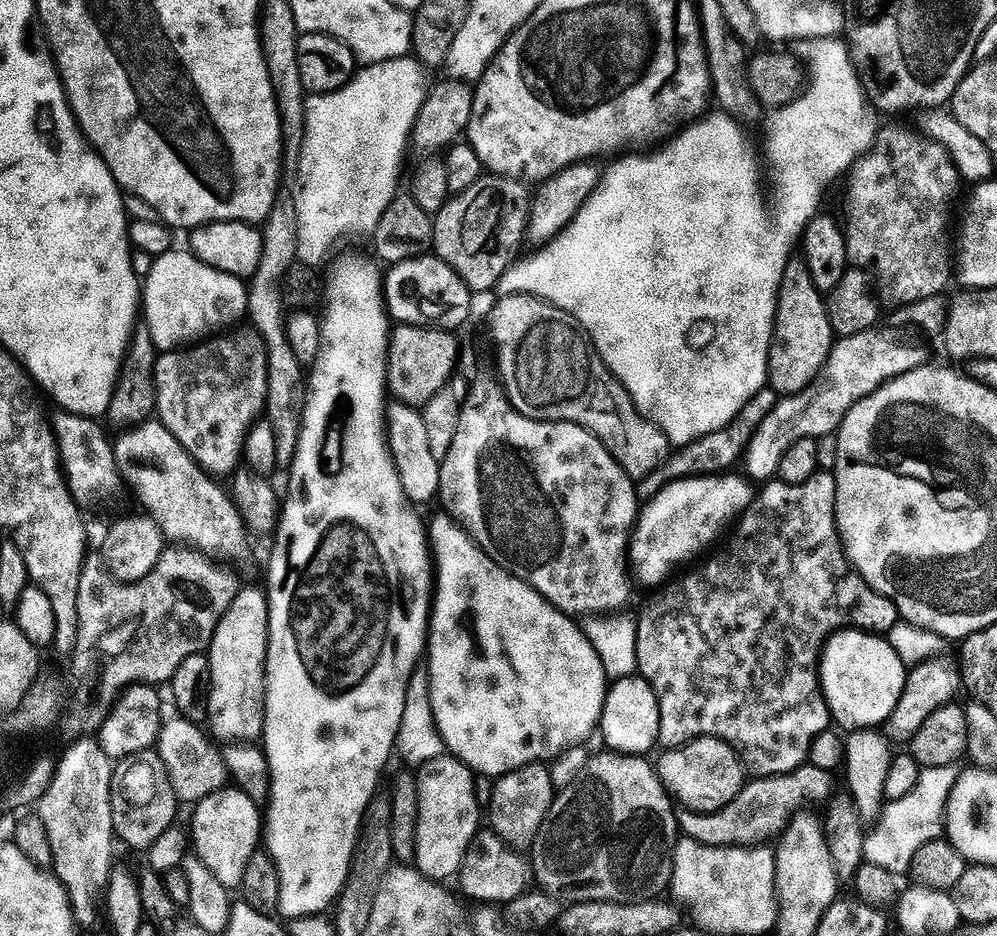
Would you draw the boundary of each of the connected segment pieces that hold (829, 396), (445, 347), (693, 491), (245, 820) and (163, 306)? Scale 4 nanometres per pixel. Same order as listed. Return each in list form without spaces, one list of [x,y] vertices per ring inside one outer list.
[[[869,330],[853,336],[841,336],[833,343],[832,353],[818,378],[806,390],[793,396],[785,396],[772,408],[772,413],[761,419],[748,443],[747,475],[753,481],[768,482],[780,469],[782,454],[799,440],[816,440],[820,436],[831,437],[839,429],[844,415],[857,402],[864,400],[876,389],[925,367],[929,363],[928,352],[920,344],[911,344],[908,340],[899,340],[888,332]]]
[[[405,324],[391,329],[388,342],[388,391],[399,403],[420,410],[449,387],[453,379],[452,370],[456,366],[456,340],[452,336],[455,335],[451,331],[418,324]]]
[[[701,474],[673,480],[671,484],[663,485],[659,489],[661,492],[645,508],[643,505],[638,516],[638,527],[634,532],[635,547],[630,552],[630,560],[632,556],[632,564],[636,567],[636,576],[642,583],[663,585],[667,581],[664,579],[671,574],[672,568],[678,567],[683,560],[688,560],[699,552],[707,553],[713,547],[711,544],[719,538],[720,531],[728,523],[731,525],[751,506],[754,499],[754,488],[753,492],[751,488],[753,485],[743,475],[742,477],[724,475],[728,474]]]
[[[229,786],[210,794],[210,798],[195,805],[193,812],[190,844],[196,847],[195,859],[201,860],[224,888],[239,889],[250,858],[262,844],[261,809],[245,792]]]
[[[173,248],[155,257],[152,264],[144,278],[142,314],[146,316],[144,324],[151,332],[157,351],[175,351],[247,315],[245,281],[206,266],[191,251]]]

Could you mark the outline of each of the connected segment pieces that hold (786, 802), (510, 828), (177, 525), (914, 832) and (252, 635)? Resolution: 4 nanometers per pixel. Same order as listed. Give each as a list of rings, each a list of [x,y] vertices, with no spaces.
[[[807,763],[792,772],[781,776],[761,776],[745,783],[744,788],[736,795],[729,804],[717,812],[701,812],[699,814],[685,811],[679,817],[678,828],[685,837],[693,839],[694,842],[704,843],[710,847],[755,849],[757,846],[767,845],[771,840],[775,841],[781,837],[788,824],[797,813],[803,813],[809,806],[807,804],[824,804],[832,796],[833,773],[826,769],[819,769],[818,766]]]
[[[543,763],[528,764],[499,777],[493,784],[496,785],[492,788],[492,801],[486,804],[486,816],[492,819],[492,828],[497,838],[505,840],[508,843],[505,845],[512,850],[531,849],[548,813],[549,793],[553,791],[551,771]]]
[[[153,418],[137,428],[125,431],[119,441],[115,441],[116,468],[120,471],[123,483],[132,487],[134,495],[140,499],[145,513],[160,528],[165,541],[185,549],[195,550],[213,561],[240,560],[248,552],[250,535],[245,528],[244,520],[236,506],[236,501],[227,492],[219,488],[217,481],[209,476],[192,455],[166,430],[166,426],[159,419]]]
[[[957,765],[923,769],[917,786],[908,795],[889,801],[883,807],[876,824],[878,826],[871,836],[865,837],[863,841],[865,861],[899,876],[907,875],[911,871],[914,854],[922,846],[943,837],[948,798],[960,774],[961,769]]]
[[[245,587],[223,614],[206,655],[212,687],[208,689],[208,719],[217,741],[256,742],[264,734],[264,667],[268,664],[268,597],[263,591]]]

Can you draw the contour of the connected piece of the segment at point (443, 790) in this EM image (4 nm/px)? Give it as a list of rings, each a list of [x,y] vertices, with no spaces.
[[[443,754],[419,765],[415,773],[416,782],[416,858],[415,867],[428,880],[436,876],[444,876],[444,873],[452,872],[456,868],[456,862],[460,859],[463,845],[467,843],[468,836],[477,837],[480,832],[480,816],[482,820],[482,804],[476,801],[476,780],[471,768],[457,760],[451,754]]]

